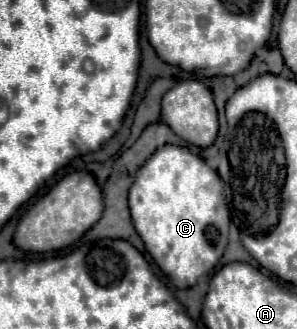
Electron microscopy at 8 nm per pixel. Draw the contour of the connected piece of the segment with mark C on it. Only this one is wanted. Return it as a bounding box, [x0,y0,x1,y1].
[128,145,230,287]

